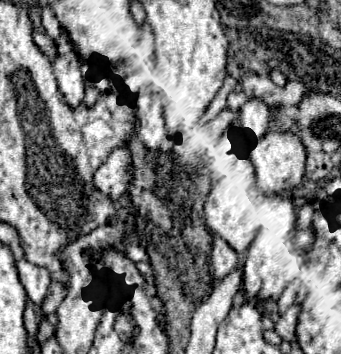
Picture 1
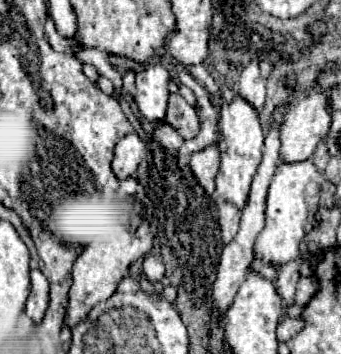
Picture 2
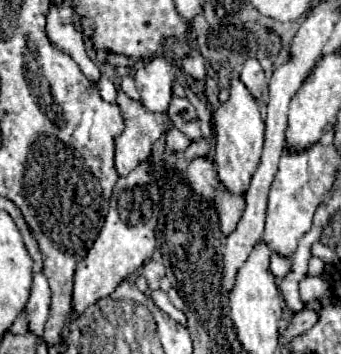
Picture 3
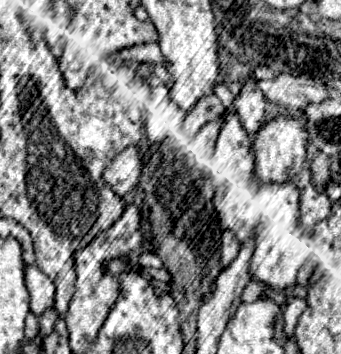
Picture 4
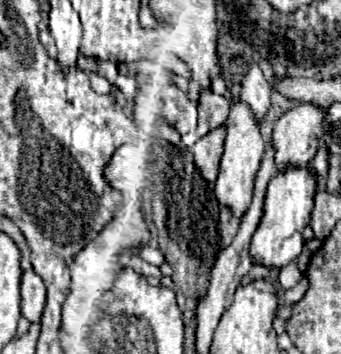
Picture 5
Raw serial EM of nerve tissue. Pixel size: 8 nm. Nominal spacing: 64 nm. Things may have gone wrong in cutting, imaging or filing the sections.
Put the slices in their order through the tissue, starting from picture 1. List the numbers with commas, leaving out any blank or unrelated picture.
1, 4, 5, 2, 3

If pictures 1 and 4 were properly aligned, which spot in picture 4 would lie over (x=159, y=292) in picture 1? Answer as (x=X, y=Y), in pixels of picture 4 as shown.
(x=162, y=293)

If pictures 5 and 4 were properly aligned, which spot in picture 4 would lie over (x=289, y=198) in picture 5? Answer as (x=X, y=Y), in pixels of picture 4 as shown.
(x=280, y=200)

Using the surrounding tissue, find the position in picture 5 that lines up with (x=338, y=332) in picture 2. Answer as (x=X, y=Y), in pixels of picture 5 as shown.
(x=339, y=326)

